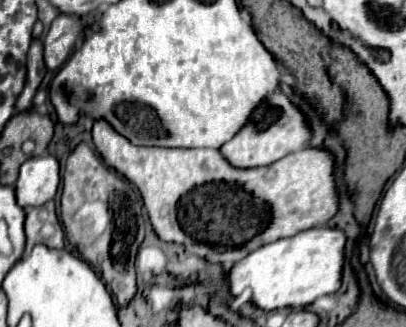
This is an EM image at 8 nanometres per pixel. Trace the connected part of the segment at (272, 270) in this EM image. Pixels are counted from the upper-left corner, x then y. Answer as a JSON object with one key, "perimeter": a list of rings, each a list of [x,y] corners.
{"perimeter":[[[315,227],[293,237],[263,245],[229,271],[229,287],[233,295],[249,289],[253,303],[265,311],[281,307],[307,307],[315,299],[335,293],[341,287],[347,237],[341,229]]]}

